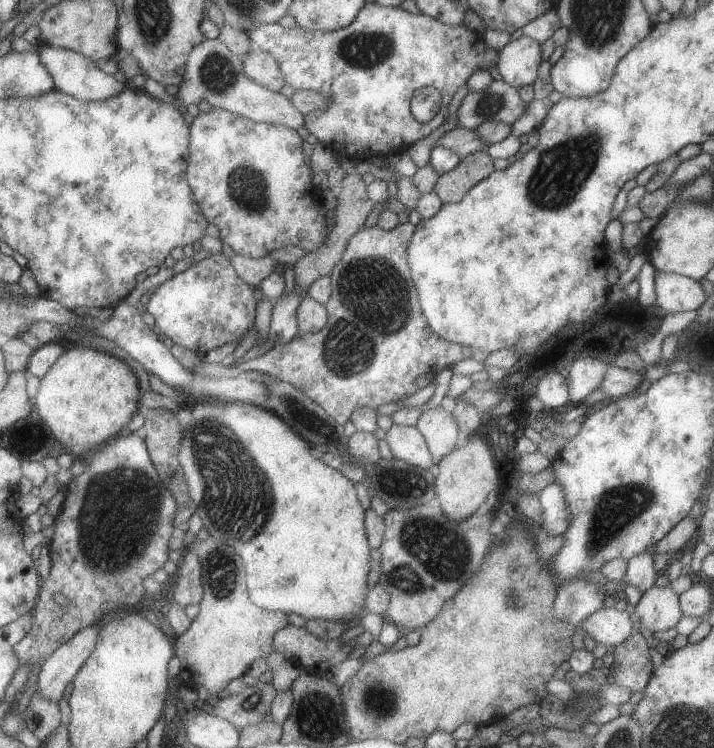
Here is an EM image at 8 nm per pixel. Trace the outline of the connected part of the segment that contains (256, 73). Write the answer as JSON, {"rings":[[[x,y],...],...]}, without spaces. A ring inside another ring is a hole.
{"rings":[[[258,49],[251,50],[243,60],[243,73],[258,84],[280,93],[287,83],[278,61],[270,54]]]}

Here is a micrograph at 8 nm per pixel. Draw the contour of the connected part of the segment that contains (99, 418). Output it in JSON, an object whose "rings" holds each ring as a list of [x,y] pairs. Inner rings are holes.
{"rings":[[[76,346],[63,352],[60,358],[50,367],[46,376],[41,378],[36,396],[32,399],[34,408],[40,413],[43,421],[50,427],[54,438],[70,449],[78,444],[97,444],[102,446],[118,436],[120,428],[130,423],[134,412],[140,408],[142,392],[137,374],[126,361],[110,353],[88,346]]]}

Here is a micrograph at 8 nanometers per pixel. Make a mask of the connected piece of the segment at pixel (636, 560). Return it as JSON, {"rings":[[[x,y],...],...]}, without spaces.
{"rings":[[[644,551],[627,559],[627,569],[623,578],[623,584],[636,586],[643,594],[654,586],[659,577],[653,565],[652,551]]]}

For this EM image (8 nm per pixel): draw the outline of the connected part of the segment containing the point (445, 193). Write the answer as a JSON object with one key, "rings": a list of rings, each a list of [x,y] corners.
{"rings":[[[487,150],[465,156],[450,172],[441,174],[434,192],[443,204],[459,203],[466,193],[494,171],[494,159]]]}

